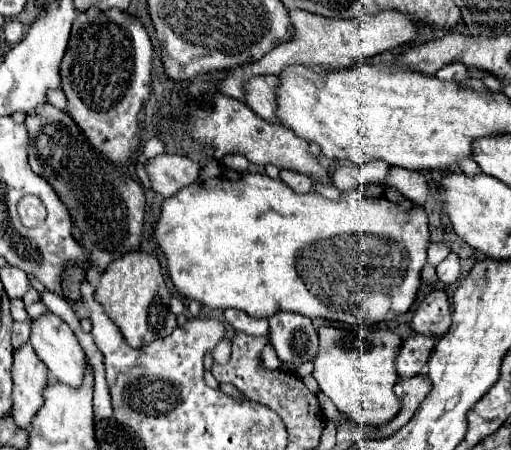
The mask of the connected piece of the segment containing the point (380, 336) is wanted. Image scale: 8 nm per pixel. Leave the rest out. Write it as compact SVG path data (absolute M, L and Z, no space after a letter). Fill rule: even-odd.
M322 327L318 335L320 335L320 353L314 359L314 377L322 393L338 407L338 411L362 427L382 427L392 417L396 417L400 411L400 399L394 395L394 385L398 383L398 371L394 367L394 359L402 343L400 337L388 329L376 329L370 333L374 341L368 341L366 333L346 335L344 329L334 329L334 327Z

